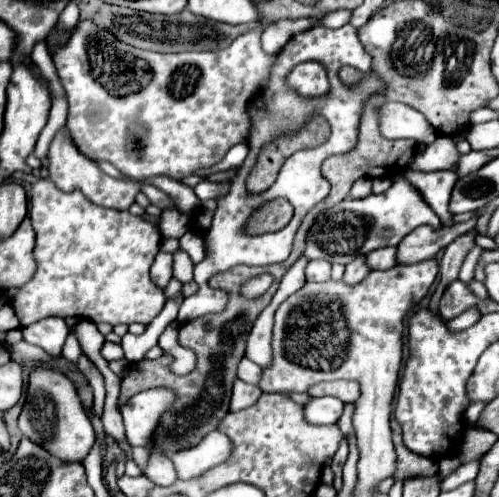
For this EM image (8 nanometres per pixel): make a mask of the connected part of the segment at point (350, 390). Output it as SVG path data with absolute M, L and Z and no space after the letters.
M326 381L326 383L318 383L314 387L310 387L308 391L312 397L324 397L324 395L332 395L342 399L344 403L354 403L360 397L360 385L356 381Z

